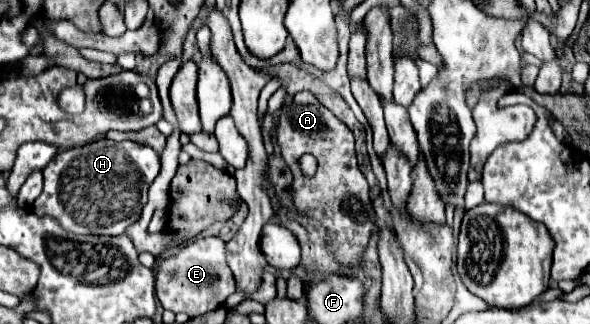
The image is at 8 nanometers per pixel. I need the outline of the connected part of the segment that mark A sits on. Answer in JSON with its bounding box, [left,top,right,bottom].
[277,92,375,266]

